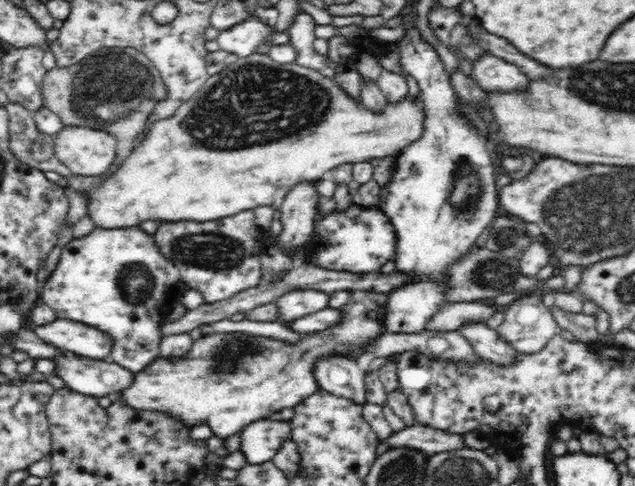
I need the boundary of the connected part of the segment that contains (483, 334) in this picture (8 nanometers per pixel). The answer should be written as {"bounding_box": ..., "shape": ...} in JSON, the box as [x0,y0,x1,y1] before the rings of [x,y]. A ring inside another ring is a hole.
{"bounding_box":[457,321,518,364],"shape":[[[484,321],[463,324],[457,332],[466,338],[474,351],[494,363],[512,364],[516,359],[518,352],[502,340],[496,329],[488,327]]]}

